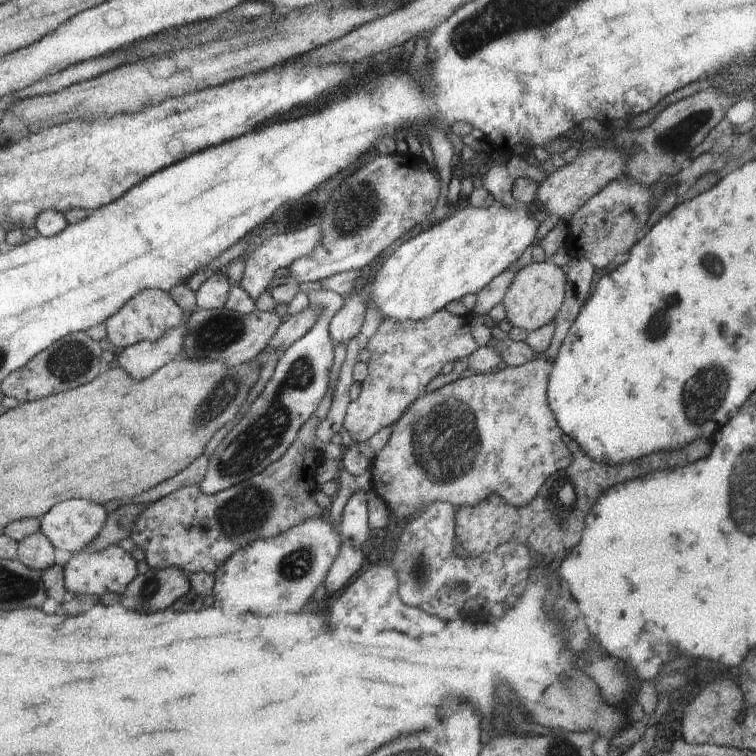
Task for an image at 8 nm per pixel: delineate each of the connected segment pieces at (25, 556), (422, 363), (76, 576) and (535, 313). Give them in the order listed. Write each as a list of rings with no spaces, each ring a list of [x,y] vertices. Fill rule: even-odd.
[[[44,532],[33,534],[19,542],[19,560],[36,570],[48,570],[56,566],[56,546]]]
[[[444,309],[420,322],[382,319],[376,334],[368,340],[368,374],[361,382],[358,398],[348,404],[343,422],[351,440],[356,443],[367,441],[382,428],[394,425],[412,402],[424,394],[426,384],[448,360],[460,360],[475,353],[479,345],[470,327],[470,317],[455,316]]]
[[[119,545],[110,546],[102,552],[90,552],[87,548],[74,554],[65,566],[67,588],[75,594],[92,594],[99,597],[105,593],[122,596],[127,586],[135,580],[136,562],[130,552]]]
[[[551,260],[533,262],[520,269],[514,276],[512,284],[508,286],[502,304],[506,308],[506,320],[513,327],[522,330],[538,330],[548,323],[554,322],[556,313],[563,305],[566,296],[567,274],[566,269],[556,266]]]

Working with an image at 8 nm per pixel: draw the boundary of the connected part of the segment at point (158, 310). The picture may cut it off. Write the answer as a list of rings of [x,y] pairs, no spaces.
[[[160,289],[142,290],[140,294],[132,297],[116,316],[105,322],[109,339],[120,348],[135,345],[140,341],[158,341],[168,330],[176,330],[182,323],[182,309],[179,304],[168,291]]]

